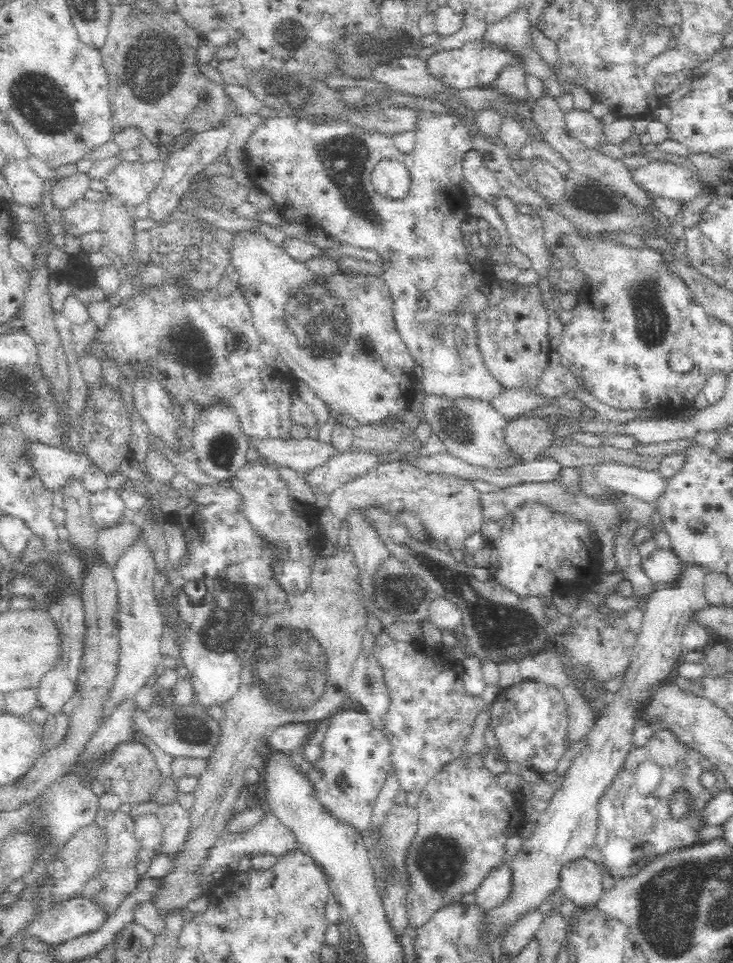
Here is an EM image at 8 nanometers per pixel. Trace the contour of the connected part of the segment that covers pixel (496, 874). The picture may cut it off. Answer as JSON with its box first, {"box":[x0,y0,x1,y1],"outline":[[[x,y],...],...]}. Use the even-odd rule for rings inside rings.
{"box":[474,863,510,911],"outline":[[[501,863],[474,889],[474,907],[484,911],[500,904],[510,890],[510,867]]]}

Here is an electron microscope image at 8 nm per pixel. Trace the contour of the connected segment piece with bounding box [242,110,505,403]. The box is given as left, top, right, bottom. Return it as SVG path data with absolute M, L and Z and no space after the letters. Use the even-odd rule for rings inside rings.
M418 110L415 112L415 128L416 144L410 152L400 152L395 147L394 140L391 136L386 135L372 135L370 132L364 132L358 128L347 126L346 124L339 124L338 122L320 122L320 124L311 124L306 120L296 120L288 116L279 116L274 114L272 118L262 118L261 123L255 128L251 135L246 140L245 145L242 147L244 164L248 170L249 180L251 184L260 187L272 200L276 206L276 210L286 222L298 222L306 225L307 227L316 226L323 230L326 230L328 234L334 239L338 239L343 244L349 244L352 247L371 249L383 254L383 264L387 264L387 268L384 269L382 277L384 282L388 285L393 292L394 299L394 318L396 326L402 340L405 341L409 351L415 358L415 361L423 370L422 390L424 390L427 396L446 397L452 400L456 399L478 399L489 403L493 398L496 398L505 388L503 384L492 376L489 368L484 364L482 355L476 346L476 331L474 331L474 314L457 314L455 310L465 299L465 295L469 291L476 290L476 284L484 278L493 275L491 271L491 265L485 264L481 260L478 260L473 256L469 249L466 248L466 244L462 241L463 235L459 231L459 219L462 217L465 206L465 195L461 192L459 186L451 182L449 178L449 166L456 162L461 162L466 152L472 149L470 142L470 135L468 129L461 123L461 121L452 114L446 114L446 112L432 112L432 110ZM383 157L397 157L401 160L411 172L412 186L409 195L402 200L388 199L386 200L382 195L375 191L375 188L371 186L370 172L374 168L374 164L378 164L378 160L382 160ZM420 301L426 301L424 308L420 306Z

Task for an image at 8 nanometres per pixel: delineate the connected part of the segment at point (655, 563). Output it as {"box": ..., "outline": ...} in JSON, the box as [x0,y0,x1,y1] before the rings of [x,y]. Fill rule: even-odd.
{"box":[643,549,685,588],"outline":[[[656,549],[643,562],[643,567],[648,573],[648,578],[654,580],[661,588],[674,588],[678,586],[685,575],[683,560],[672,549]]]}

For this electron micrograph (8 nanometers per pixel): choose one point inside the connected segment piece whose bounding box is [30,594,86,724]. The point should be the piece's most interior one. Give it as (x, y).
(55, 687)

